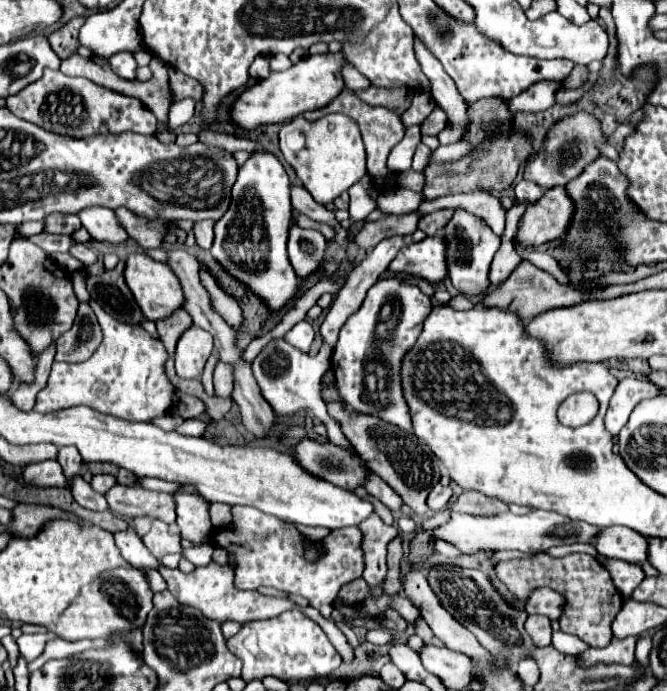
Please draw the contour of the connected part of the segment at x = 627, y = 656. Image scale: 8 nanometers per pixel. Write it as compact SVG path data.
M637 637L627 639L615 639L603 647L603 649L587 649L581 655L581 665L593 665L593 663L623 663L629 665L635 661L635 641Z

